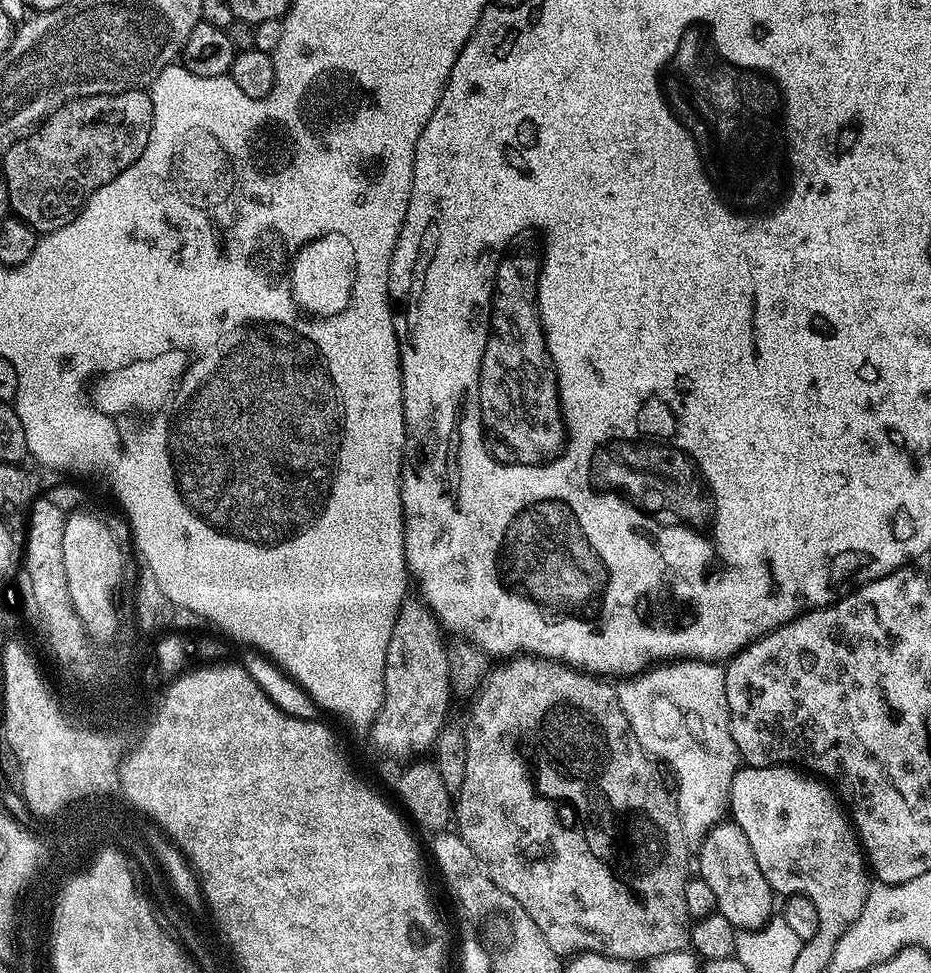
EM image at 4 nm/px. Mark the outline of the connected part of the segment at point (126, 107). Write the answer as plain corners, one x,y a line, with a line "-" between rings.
139,88
123,92
122,94
114,94
113,96
91,96
90,98
82,98
81,100
71,100
68,104
63,104
58,110
54,110
54,114
50,114
45,118
43,124
35,132
30,133
29,136
22,138
18,142
14,142
14,146
10,146
10,150
6,150
6,154
2,157
2,164
4,164
2,182
8,188
8,206
11,215
24,224
29,224
33,232
37,234
47,234
58,230
62,226
66,226
80,213
81,208
84,207
84,203
95,192
102,186
109,184
114,178
118,178
118,174
122,174
122,170
129,168
138,158
138,154
142,154
142,150
146,150
146,142
150,138
150,126
152,125
153,118
154,106
152,105
151,95

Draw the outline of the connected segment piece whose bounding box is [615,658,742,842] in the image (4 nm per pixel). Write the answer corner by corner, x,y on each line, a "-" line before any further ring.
680,658
675,662
649,667
631,678
621,679
615,689
618,702
638,742
650,757
657,761
665,760
672,767
676,775
674,789
682,826
689,841
699,841
715,824
725,819
732,799
732,779
742,764
740,751
738,746
734,746
734,738
730,734
724,668
716,662

